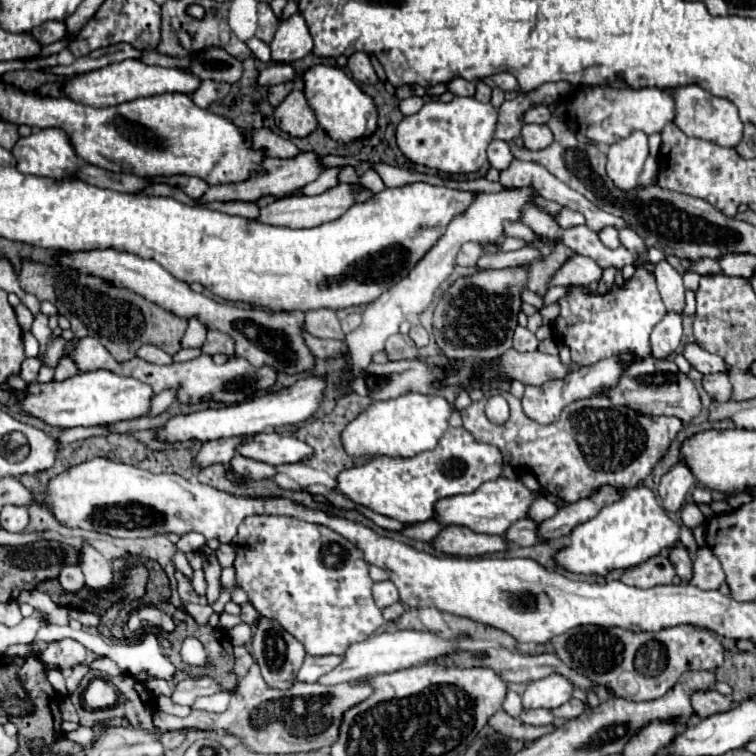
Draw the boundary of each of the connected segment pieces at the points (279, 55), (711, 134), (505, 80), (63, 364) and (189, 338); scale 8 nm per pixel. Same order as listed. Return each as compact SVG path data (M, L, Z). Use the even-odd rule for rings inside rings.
M300 12L290 16L288 20L282 20L276 36L270 44L272 50L272 62L276 64L290 64L294 60L304 58L312 52L312 36L310 30L302 18Z
M696 84L676 88L672 92L672 98L676 100L676 118L674 118L674 124L686 136L708 140L708 142L720 144L724 148L734 148L736 144L740 144L742 132L744 132L744 124L742 124L742 120L738 116L738 108L730 100L714 96L714 94L706 92L704 88L696 86Z
M508 72L494 74L494 76L486 78L484 82L486 82L488 86L498 86L498 88L502 88L504 92L508 92L508 90L516 90L516 92L520 92L520 84L516 84L516 78L514 78L512 74L508 74Z
M64 358L64 360L60 360L60 364L56 366L54 378L56 378L56 380L66 380L66 378L72 378L72 376L76 376L76 374L80 374L80 370L76 368L76 364L74 364L70 358Z
M192 318L180 344L182 344L182 348L200 348L206 340L206 334L208 334L208 330L196 318Z

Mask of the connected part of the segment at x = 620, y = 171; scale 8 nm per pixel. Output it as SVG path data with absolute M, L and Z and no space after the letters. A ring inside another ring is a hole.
M632 132L628 138L612 144L608 148L608 178L628 192L638 186L638 176L648 158L648 136L644 132Z

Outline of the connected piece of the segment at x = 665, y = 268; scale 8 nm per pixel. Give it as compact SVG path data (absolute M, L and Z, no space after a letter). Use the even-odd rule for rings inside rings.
M662 260L660 264L656 264L654 278L656 278L656 286L658 286L658 292L662 296L662 302L664 302L666 310L682 312L684 310L682 276L666 260Z

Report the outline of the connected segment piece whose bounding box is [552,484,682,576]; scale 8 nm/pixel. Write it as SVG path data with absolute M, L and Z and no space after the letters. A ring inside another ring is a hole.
M640 484L636 488L622 490L620 500L604 506L592 520L586 520L586 524L578 524L568 534L570 544L560 548L552 558L556 566L564 568L566 572L604 576L612 570L634 568L662 550L672 550L676 544L680 544L680 530L682 526L668 518L654 492Z

